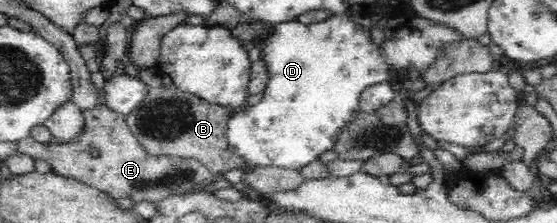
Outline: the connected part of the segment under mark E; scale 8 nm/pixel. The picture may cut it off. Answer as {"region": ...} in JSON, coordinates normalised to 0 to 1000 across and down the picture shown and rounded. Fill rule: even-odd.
{"region":[[[181,457],[149,498],[149,520],[153,520],[151,596],[142,628],[84,664],[81,641],[45,614],[29,637],[34,682],[59,713],[83,722],[99,776],[171,839],[192,865],[203,897],[233,883],[241,897],[241,919],[255,901],[280,919],[289,892],[300,892],[314,865],[363,857],[366,834],[393,803],[393,780],[375,771],[350,713],[303,700],[278,709],[264,691],[253,641],[235,601],[226,520],[203,498]]]}

